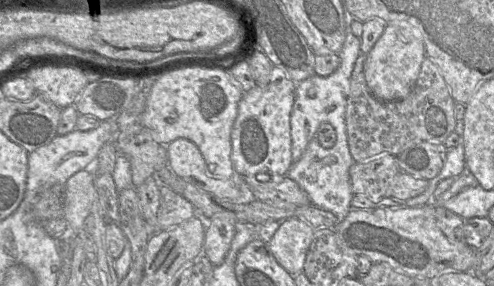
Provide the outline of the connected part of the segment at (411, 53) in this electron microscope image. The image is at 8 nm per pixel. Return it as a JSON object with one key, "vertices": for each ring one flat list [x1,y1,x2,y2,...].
{"vertices":[[385,25,384,32,366,56,364,75,369,91,383,102,406,98,417,81,425,56,423,43,408,29]]}

